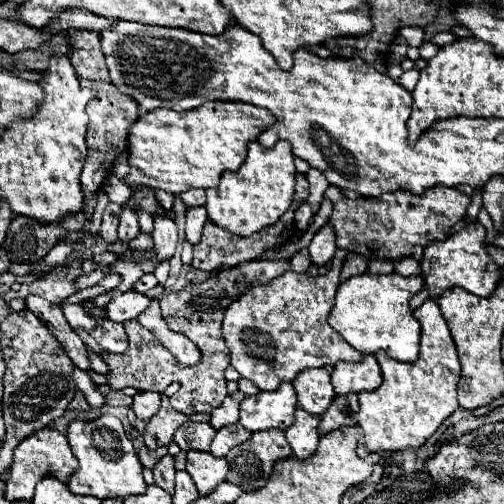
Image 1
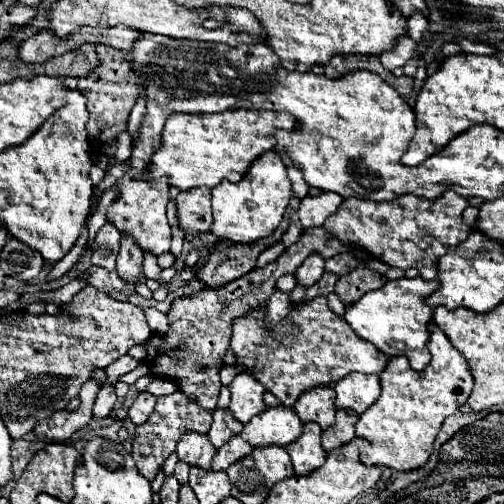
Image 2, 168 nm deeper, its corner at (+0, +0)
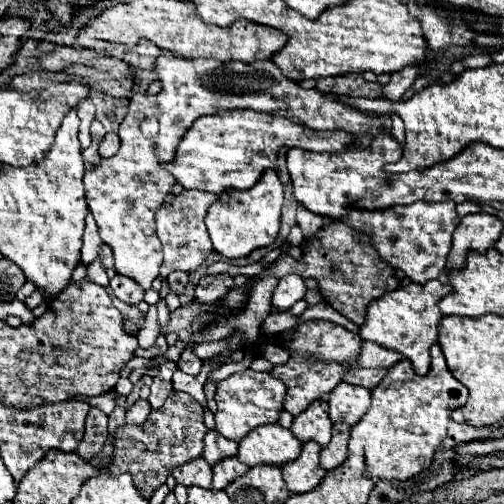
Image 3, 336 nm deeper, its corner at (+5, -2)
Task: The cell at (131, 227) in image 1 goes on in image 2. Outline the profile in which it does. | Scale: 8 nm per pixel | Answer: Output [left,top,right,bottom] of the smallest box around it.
[117,235,143,283]

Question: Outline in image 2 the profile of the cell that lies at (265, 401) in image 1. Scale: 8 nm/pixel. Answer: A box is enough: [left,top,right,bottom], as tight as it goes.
[241,405,303,447]

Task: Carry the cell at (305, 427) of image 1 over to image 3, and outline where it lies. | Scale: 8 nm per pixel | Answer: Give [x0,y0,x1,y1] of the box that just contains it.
[282,441,326,495]

